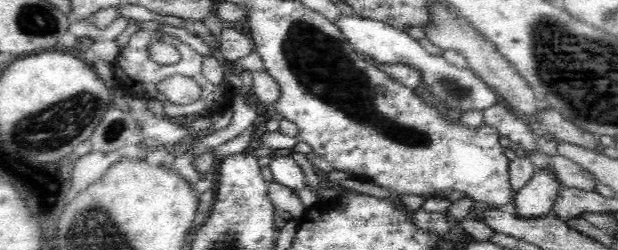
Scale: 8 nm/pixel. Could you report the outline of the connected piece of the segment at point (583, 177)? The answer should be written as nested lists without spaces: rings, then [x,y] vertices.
[[[546,156],[544,166],[536,166],[537,169],[551,169],[562,186],[578,188],[585,192],[595,190],[599,181],[591,173],[564,156]]]

